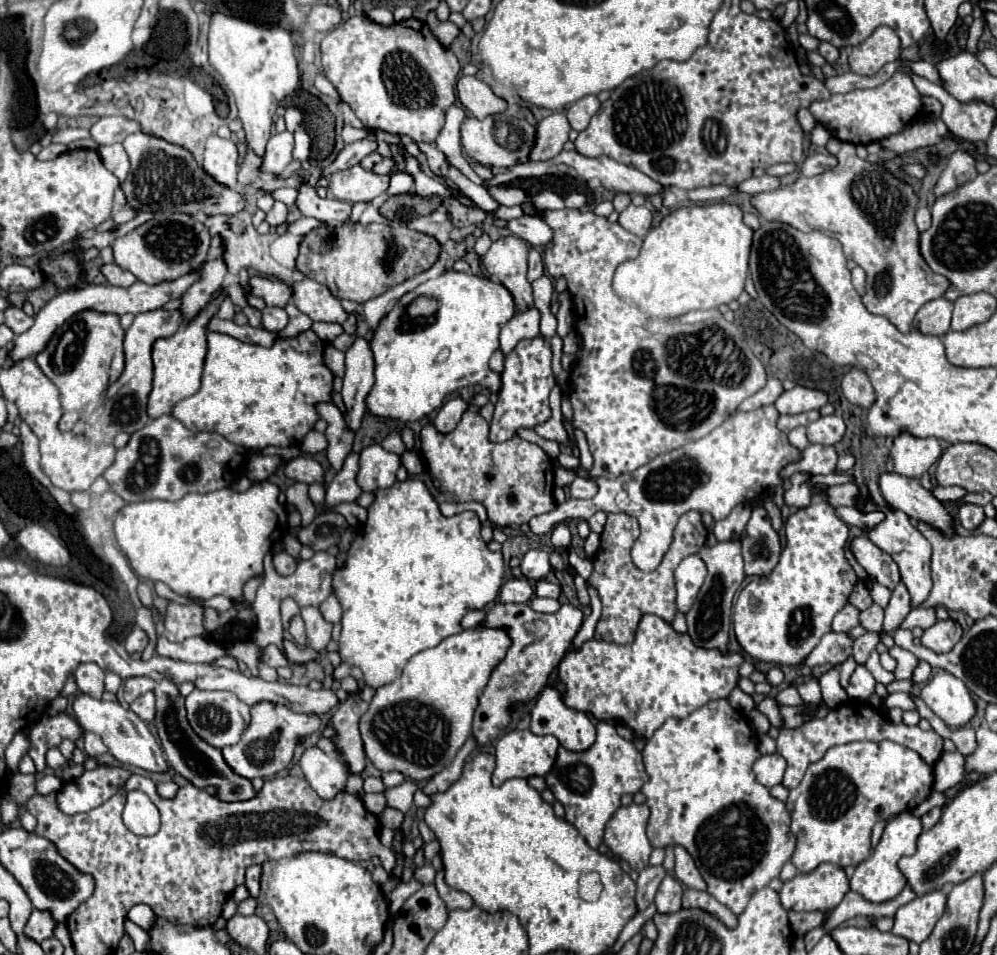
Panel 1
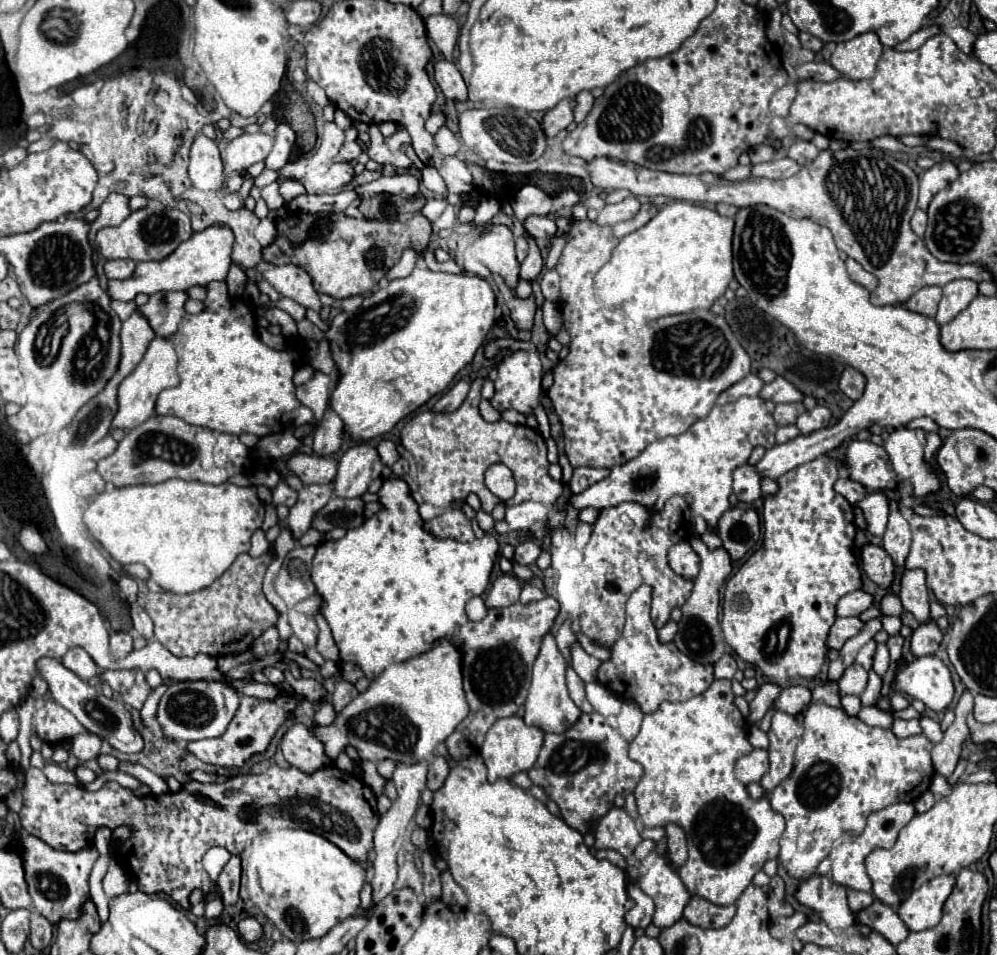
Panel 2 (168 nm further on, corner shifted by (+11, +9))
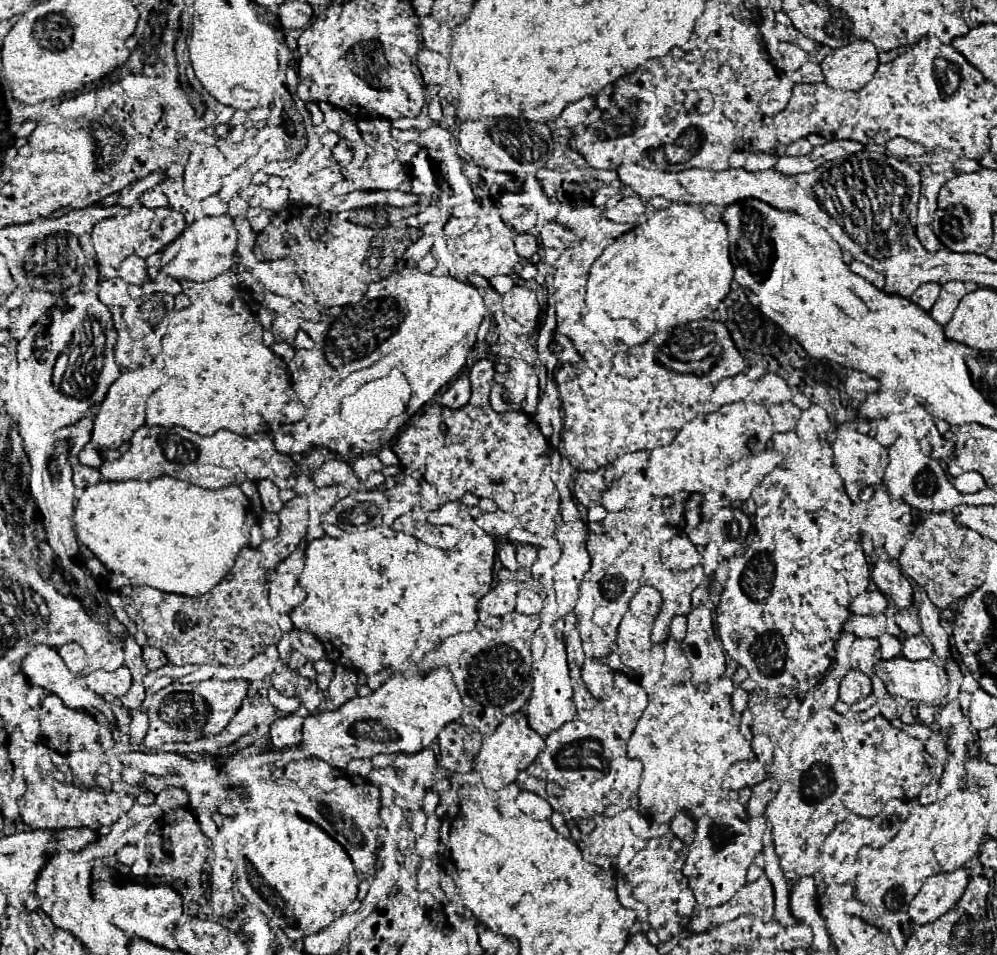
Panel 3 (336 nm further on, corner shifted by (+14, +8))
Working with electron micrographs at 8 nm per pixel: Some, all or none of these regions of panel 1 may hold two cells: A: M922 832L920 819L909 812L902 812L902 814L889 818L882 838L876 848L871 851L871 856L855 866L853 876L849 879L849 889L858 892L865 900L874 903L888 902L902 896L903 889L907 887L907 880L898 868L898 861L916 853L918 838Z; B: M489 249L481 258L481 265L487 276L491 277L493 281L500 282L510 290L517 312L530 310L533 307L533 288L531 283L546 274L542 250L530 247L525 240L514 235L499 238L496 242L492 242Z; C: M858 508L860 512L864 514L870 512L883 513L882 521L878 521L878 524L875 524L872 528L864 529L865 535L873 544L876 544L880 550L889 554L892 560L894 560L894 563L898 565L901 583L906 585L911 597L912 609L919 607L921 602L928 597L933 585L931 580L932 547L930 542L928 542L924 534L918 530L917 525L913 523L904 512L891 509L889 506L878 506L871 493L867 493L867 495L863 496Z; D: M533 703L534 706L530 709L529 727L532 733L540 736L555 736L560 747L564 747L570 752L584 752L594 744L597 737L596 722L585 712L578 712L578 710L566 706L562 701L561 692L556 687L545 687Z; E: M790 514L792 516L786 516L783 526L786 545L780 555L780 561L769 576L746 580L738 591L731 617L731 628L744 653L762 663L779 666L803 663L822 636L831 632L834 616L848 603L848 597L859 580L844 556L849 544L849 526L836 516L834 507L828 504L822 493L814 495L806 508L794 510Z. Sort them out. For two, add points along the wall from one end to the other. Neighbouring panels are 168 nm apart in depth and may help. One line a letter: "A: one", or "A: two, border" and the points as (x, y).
A: one
B: two, border (530, 247), (527, 255), (526, 278), (531, 282)
C: one
D: one
E: one

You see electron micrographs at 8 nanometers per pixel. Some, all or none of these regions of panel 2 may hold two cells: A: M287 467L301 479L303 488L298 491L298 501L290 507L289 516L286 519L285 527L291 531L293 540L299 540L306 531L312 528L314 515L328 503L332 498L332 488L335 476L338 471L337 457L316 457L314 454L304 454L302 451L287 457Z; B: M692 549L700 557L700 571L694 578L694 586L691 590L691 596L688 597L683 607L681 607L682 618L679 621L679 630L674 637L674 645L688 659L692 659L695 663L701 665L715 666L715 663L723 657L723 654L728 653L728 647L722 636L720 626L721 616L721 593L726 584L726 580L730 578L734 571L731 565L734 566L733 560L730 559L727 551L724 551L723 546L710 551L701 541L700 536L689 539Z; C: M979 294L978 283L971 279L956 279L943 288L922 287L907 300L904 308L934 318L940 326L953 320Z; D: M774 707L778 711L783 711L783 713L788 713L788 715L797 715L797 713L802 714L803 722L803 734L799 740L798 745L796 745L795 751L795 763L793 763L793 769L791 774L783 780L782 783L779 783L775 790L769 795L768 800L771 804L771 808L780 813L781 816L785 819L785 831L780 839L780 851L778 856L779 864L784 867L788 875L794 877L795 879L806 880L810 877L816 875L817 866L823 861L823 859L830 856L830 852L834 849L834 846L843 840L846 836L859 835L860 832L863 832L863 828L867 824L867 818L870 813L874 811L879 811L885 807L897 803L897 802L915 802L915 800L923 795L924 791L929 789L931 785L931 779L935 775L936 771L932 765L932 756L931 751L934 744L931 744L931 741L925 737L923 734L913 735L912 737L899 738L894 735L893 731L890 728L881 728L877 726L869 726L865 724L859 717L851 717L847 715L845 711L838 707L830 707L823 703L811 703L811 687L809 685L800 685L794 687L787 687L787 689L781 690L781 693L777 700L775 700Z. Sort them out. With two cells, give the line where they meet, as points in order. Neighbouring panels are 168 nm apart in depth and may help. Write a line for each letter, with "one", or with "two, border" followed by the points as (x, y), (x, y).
A: two, border (331, 484), (314, 483), (304, 486)
B: one
C: two, border (942, 288), (938, 303), (934, 318)
D: one

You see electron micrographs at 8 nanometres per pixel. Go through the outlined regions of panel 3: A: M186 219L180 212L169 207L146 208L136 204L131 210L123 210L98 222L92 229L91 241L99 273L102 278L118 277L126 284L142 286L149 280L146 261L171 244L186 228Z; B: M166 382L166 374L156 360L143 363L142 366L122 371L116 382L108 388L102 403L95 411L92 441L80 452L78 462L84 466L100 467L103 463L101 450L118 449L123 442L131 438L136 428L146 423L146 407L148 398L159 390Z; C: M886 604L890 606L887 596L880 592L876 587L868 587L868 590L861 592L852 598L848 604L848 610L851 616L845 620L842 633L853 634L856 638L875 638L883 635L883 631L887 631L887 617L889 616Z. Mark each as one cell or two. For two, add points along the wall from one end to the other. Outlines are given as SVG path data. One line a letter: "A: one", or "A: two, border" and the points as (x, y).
A: two, border (144, 259), (135, 254), (130, 255), (116, 269), (117, 276)
B: one
C: two, border (887, 612), (869, 613), (851, 615)

